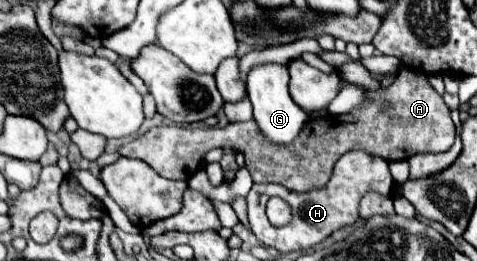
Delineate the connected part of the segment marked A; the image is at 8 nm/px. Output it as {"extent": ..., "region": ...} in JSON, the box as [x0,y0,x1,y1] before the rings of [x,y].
{"extent":[119,67,455,191],"region":[[[403,67],[395,83],[381,91],[369,91],[373,101],[387,101],[391,107],[383,109],[377,103],[355,107],[347,115],[325,115],[307,121],[295,143],[279,147],[263,139],[255,121],[229,123],[223,129],[189,129],[189,127],[153,127],[133,143],[119,149],[123,157],[141,159],[151,165],[161,177],[189,179],[205,165],[207,151],[215,147],[233,147],[245,155],[245,165],[253,183],[279,183],[291,191],[311,191],[325,187],[333,165],[341,155],[361,149],[388,162],[406,160],[420,153],[447,151],[455,141],[455,125],[451,111],[443,97],[431,87],[425,73]]]}

